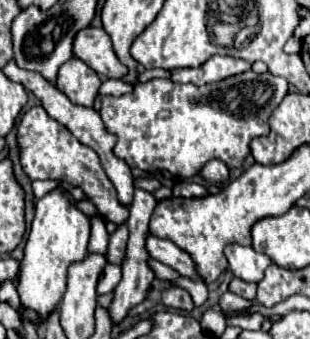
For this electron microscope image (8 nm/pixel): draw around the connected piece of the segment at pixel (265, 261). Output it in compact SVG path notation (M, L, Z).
M227 245L225 257L229 261L229 269L233 271L233 275L251 283L261 281L263 271L271 265L271 259L265 253L257 253L253 247L243 245Z

